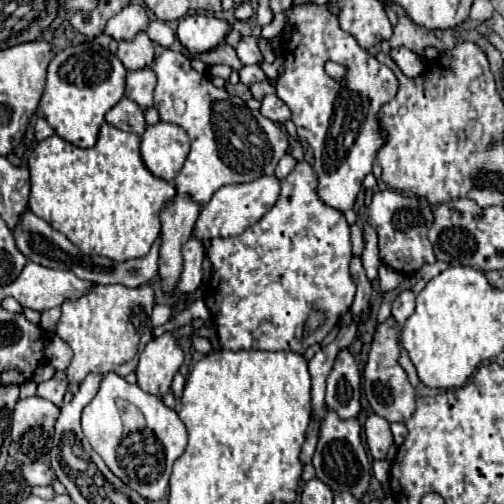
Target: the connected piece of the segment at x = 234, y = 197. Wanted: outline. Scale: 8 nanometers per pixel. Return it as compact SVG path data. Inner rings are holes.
M262 176L262 180L254 180L248 184L230 184L222 186L218 192L214 192L212 200L204 204L198 222L192 230L192 236L198 238L200 242L212 240L212 238L226 238L226 236L236 236L242 234L246 228L254 226L276 202L280 194L280 182L274 176ZM204 232L208 236L204 236Z

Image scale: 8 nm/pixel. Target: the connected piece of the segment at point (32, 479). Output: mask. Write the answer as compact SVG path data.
M42 462L22 464L22 466L20 466L20 472L22 472L22 476L26 478L26 482L28 482L30 486L48 486L48 484L52 484L52 480L56 478L54 472L52 472L46 464L42 464Z

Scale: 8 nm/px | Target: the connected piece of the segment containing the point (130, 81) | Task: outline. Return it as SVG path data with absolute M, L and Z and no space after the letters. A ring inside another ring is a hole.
M152 68L128 72L128 76L126 76L126 98L134 100L142 110L146 110L152 106L154 86L156 86L156 76L154 76Z

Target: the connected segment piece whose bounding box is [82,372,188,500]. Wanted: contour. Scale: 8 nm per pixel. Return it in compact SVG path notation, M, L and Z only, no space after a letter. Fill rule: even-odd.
M108 372L106 376L102 376L98 394L82 410L82 430L92 448L124 484L128 484L148 500L160 500L166 496L172 464L184 452L188 432L178 412L168 408L160 396L144 392L138 384L128 384L116 372ZM118 400L126 400L128 404L138 408L144 418L144 426L128 430L124 426Z

